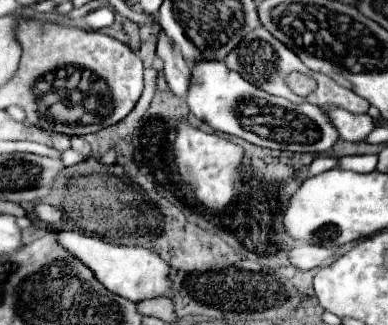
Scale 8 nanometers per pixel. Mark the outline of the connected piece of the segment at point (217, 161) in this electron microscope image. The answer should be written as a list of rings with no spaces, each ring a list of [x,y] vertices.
[[[178,125],[176,141],[174,141],[174,157],[180,175],[184,181],[196,189],[196,199],[212,211],[224,209],[238,193],[234,189],[236,179],[240,177],[238,165],[242,163],[244,149],[230,139],[215,133],[204,133],[192,125]]]

